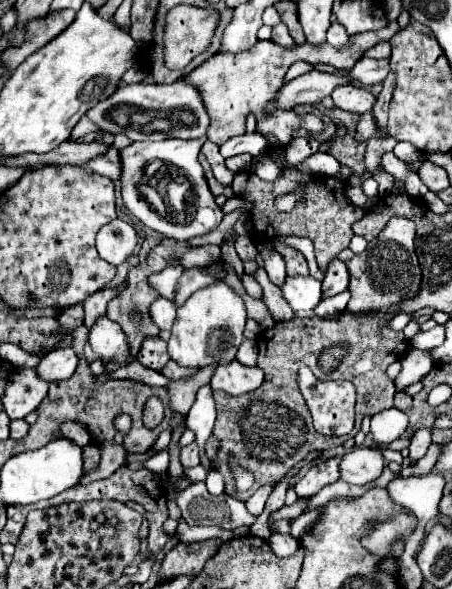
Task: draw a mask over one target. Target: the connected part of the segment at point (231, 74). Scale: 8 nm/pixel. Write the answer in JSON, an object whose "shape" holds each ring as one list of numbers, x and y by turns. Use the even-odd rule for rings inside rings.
{"shape":[[389,22,383,30,353,35,350,41,351,44,345,46,345,48,333,48,329,42,323,42,323,44,305,42,305,44,295,46,295,48,285,48,285,46,273,42,273,40,259,40,247,52,215,54,213,58,203,62,199,68,195,68,185,78,187,82,195,82,199,86,199,90,203,90,203,102,205,102,209,118,211,118,207,138,215,144,223,144,229,138,243,134,245,132,245,118,247,118,249,112,253,112,257,116,257,130,263,132,263,134,277,136,277,140,283,146,287,146,291,142,291,138,293,138,291,132,297,126,305,126,313,134,321,132,323,122,317,116,311,116,311,114,297,116,293,110,287,110,283,114,271,114,271,116,263,114,263,108,267,106,267,102,271,102,271,96,275,96,277,90,283,86,283,76,285,76,287,68,297,60,305,60,305,62,311,62,311,64,321,62,321,64,331,64,333,68,338,70,349,70,361,58,361,52,367,52,377,42,389,40,397,30,399,30,399,24]]}

